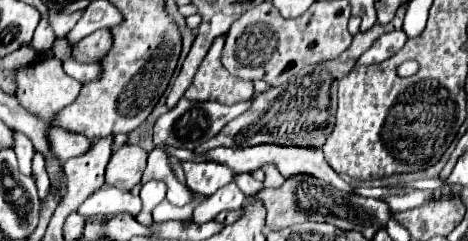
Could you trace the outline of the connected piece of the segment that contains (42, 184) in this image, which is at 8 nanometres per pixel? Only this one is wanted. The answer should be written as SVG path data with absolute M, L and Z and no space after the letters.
M36 152L36 156L34 156L32 172L34 172L38 188L40 188L40 198L44 200L48 196L48 190L50 190L50 180L48 180L48 174L46 174L46 168L44 168L44 160L42 160L40 152Z

